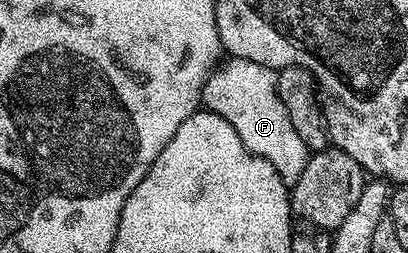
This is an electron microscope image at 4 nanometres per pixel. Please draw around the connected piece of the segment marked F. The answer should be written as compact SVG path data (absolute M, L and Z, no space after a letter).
M231 57L209 75L201 101L206 112L221 115L221 119L225 119L225 123L229 123L233 131L237 131L241 143L245 143L250 153L264 157L281 180L293 183L301 175L301 171L305 171L309 151L301 135L297 135L293 123L289 123L289 111L285 111L285 103L281 103L275 86L276 76L276 70L261 63Z

